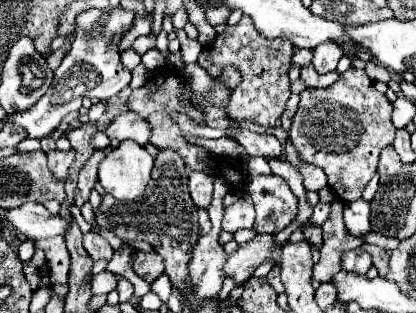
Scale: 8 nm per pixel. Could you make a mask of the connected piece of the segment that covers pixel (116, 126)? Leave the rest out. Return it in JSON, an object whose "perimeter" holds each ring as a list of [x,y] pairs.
{"perimeter":[[[132,111],[118,115],[118,119],[114,119],[114,123],[108,123],[104,133],[108,139],[118,139],[118,141],[134,139],[142,145],[146,145],[148,137],[150,137],[150,129],[148,129],[146,119],[142,119],[140,115],[136,115]]]}

